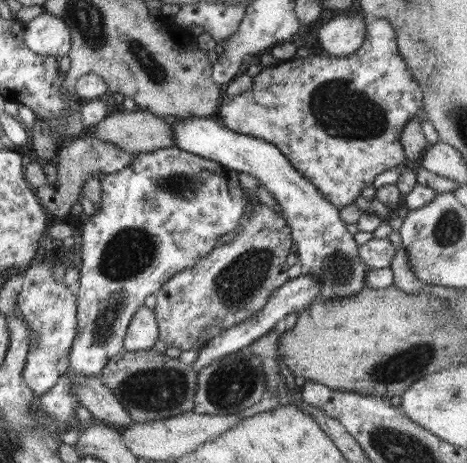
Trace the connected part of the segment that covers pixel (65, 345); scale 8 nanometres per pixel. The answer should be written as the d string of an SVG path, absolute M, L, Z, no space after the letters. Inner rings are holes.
M48 262L33 263L23 272L24 280L16 305L31 325L31 331L36 333L36 341L30 344L22 377L25 384L41 397L57 385L63 372L63 362L69 357L77 333L77 296L75 287L67 286L63 278L53 278Z

